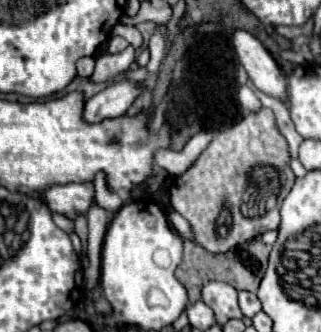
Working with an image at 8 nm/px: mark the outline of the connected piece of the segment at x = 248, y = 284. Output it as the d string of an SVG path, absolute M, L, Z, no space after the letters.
M254 238L254 240L244 242L244 244L238 244L236 248L228 250L226 254L220 254L220 256L212 256L212 254L208 254L204 248L196 246L196 252L184 252L184 260L182 260L180 268L176 270L176 276L178 276L178 280L184 284L184 288L188 290L190 302L200 300L200 290L202 290L202 286L204 286L206 282L210 282L210 280L228 282L228 284L232 284L236 290L256 292L258 286L260 286L260 280L262 280L262 276L264 276L264 272L266 272L268 254L270 254L270 248L268 248L260 238Z

